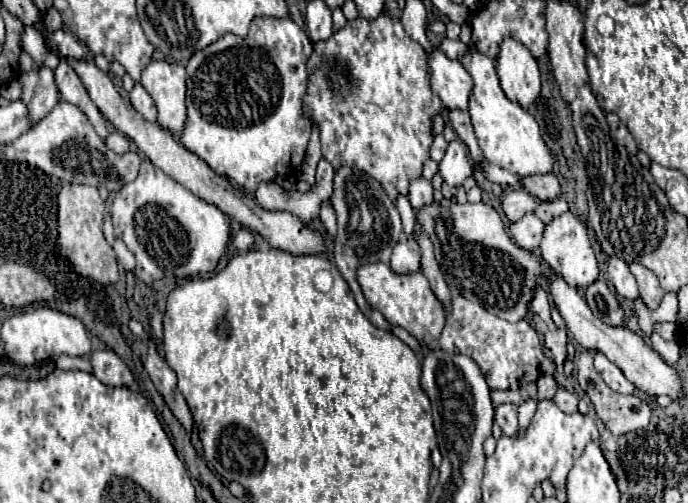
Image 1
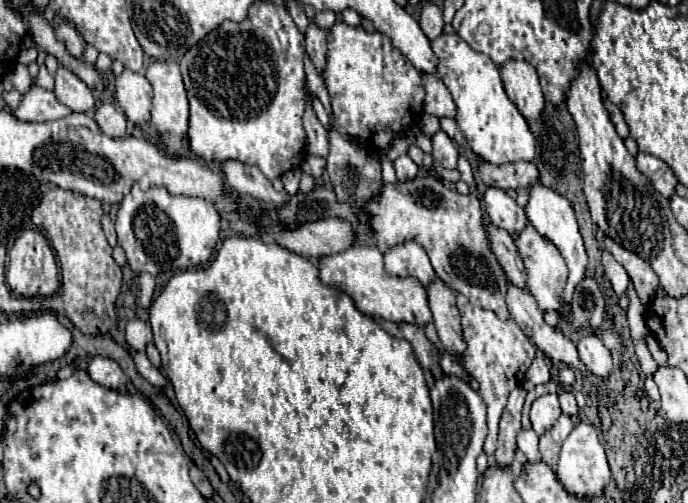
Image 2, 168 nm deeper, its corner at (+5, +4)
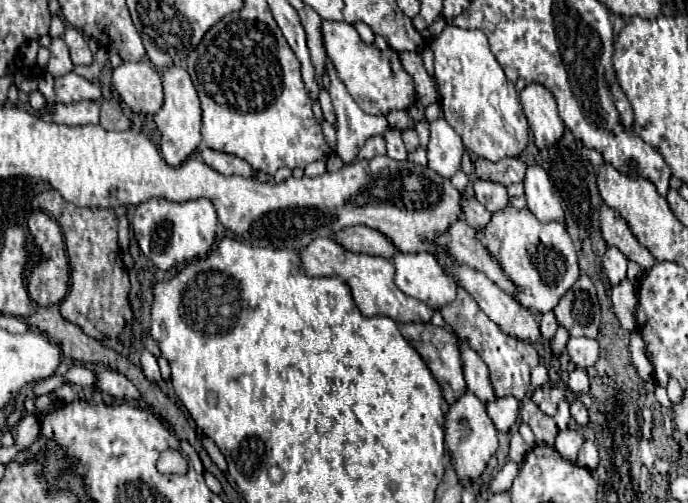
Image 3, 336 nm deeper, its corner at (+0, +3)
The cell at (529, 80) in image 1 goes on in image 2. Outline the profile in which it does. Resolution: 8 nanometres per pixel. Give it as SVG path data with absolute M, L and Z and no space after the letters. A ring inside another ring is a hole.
M509 60L501 68L501 80L507 90L507 96L527 120L537 120L543 114L545 98L535 68L529 62Z

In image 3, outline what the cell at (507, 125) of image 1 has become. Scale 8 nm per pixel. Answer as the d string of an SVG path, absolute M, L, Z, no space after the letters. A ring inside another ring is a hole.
M450 25L432 41L432 49L444 119L462 137L464 147L488 161L520 157L528 147L528 121L514 83L506 79L496 57L490 53L486 35L476 29L464 31Z

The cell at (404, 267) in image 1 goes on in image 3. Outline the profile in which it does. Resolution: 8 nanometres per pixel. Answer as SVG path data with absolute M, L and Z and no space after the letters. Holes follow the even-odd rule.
M396 253L394 259L394 283L410 297L416 297L428 303L432 309L438 309L452 299L456 299L456 283L452 277L444 275L436 257L428 253L404 255Z

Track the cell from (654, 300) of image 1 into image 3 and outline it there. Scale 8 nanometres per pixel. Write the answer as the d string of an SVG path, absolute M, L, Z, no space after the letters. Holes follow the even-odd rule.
M602 205L599 212L599 222L602 237L610 247L620 249L630 261L638 263L640 269L644 269L644 271L652 269L652 265L656 261L652 259L652 255L644 247L640 247L640 243L636 243L634 235L628 231L628 225L624 223L624 219L620 219L620 215L616 215L616 211Z

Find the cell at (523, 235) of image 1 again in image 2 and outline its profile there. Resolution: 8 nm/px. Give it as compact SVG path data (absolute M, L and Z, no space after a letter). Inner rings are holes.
M487 188L483 194L483 204L489 220L511 234L517 234L529 222L525 208L517 206L517 202L501 188Z

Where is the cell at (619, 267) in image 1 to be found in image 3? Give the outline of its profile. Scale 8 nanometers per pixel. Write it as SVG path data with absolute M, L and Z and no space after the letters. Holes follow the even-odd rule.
M608 247L602 263L604 263L606 275L608 275L612 285L618 285L620 281L626 279L626 263L628 263L628 259L616 247Z

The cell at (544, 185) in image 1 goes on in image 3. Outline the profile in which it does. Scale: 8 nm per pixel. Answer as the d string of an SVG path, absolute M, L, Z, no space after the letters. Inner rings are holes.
M476 159L476 177L478 179L488 179L494 183L500 183L504 187L512 183L522 183L528 165L522 159L502 159L500 163L492 163L488 159Z

